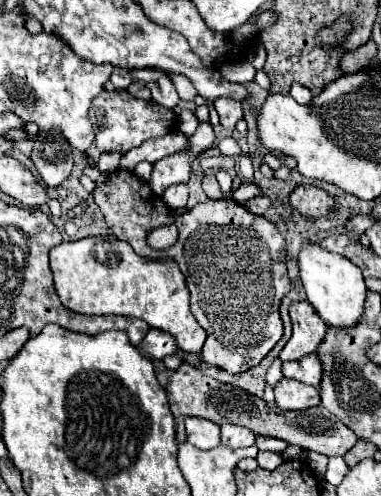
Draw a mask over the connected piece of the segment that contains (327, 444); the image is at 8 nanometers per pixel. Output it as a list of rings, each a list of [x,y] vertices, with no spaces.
[[[182,363],[168,379],[166,395],[174,417],[202,417],[214,421],[216,425],[224,425],[224,423],[242,425],[256,435],[276,437],[286,443],[300,445],[306,451],[316,451],[328,457],[344,455],[358,441],[356,433],[348,429],[344,423],[340,423],[322,405],[304,411],[280,411],[276,405],[268,405],[264,403],[264,399],[250,395],[238,387],[214,381],[212,377],[206,377],[204,373],[200,373],[198,369],[186,363]]]

